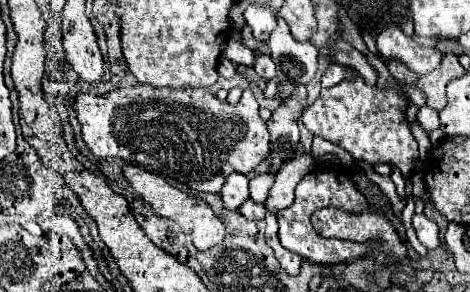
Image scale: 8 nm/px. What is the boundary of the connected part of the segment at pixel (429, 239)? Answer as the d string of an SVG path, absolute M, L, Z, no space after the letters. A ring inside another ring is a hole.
M414 214L412 216L412 226L416 230L418 240L428 248L434 250L440 246L440 238L438 238L438 226L434 222L430 222L424 214Z

